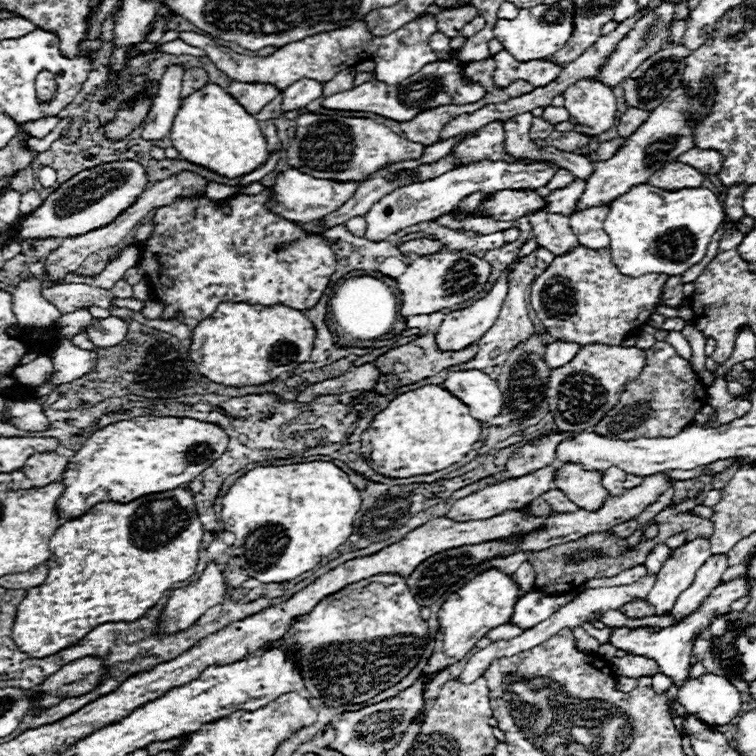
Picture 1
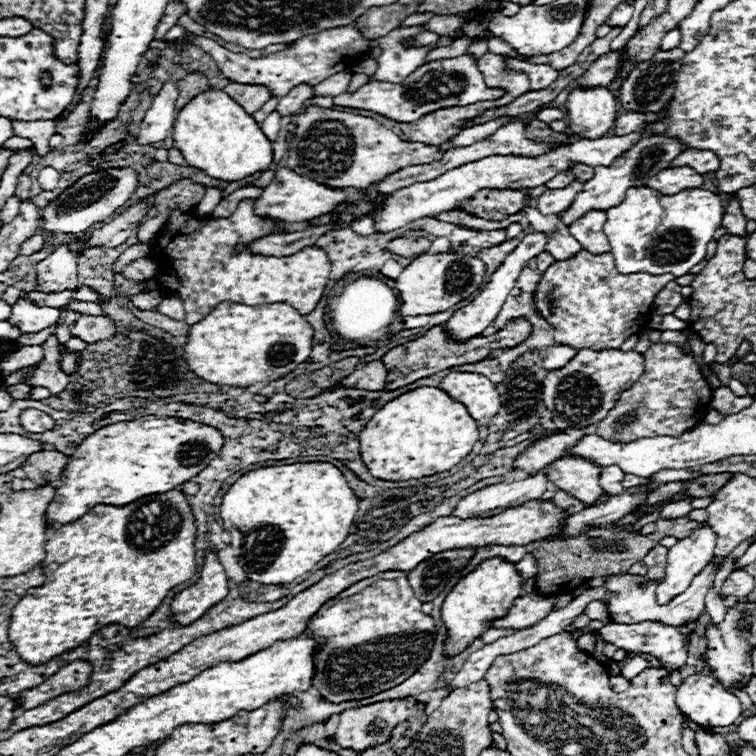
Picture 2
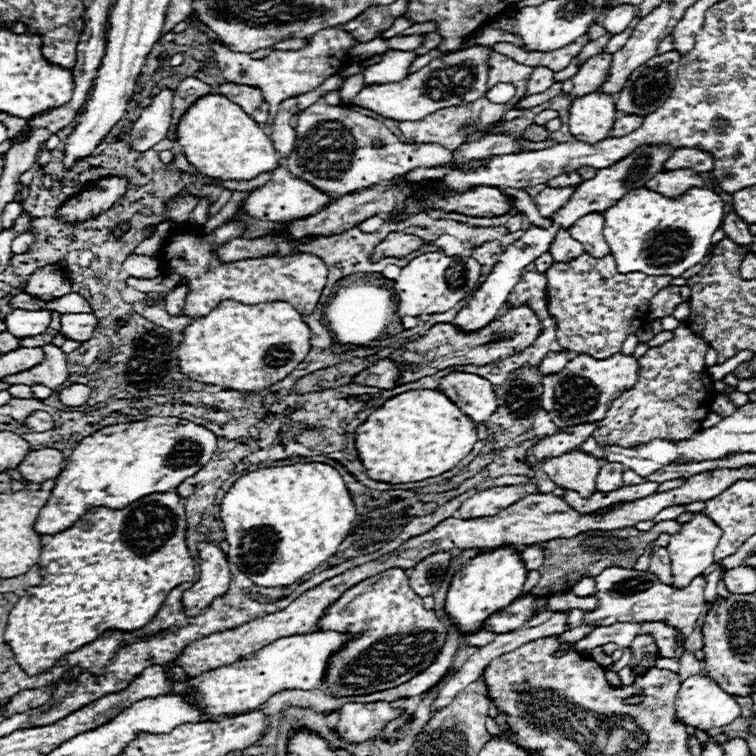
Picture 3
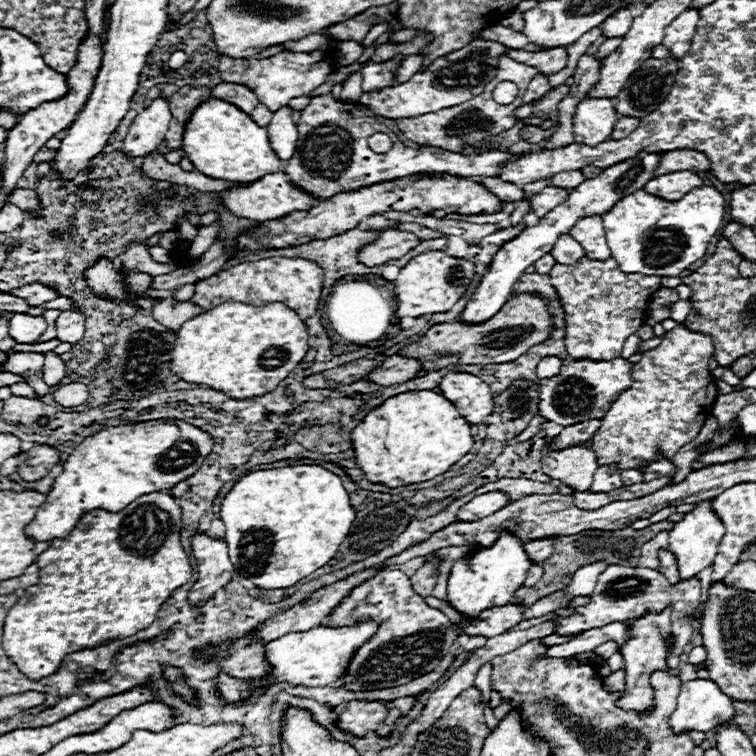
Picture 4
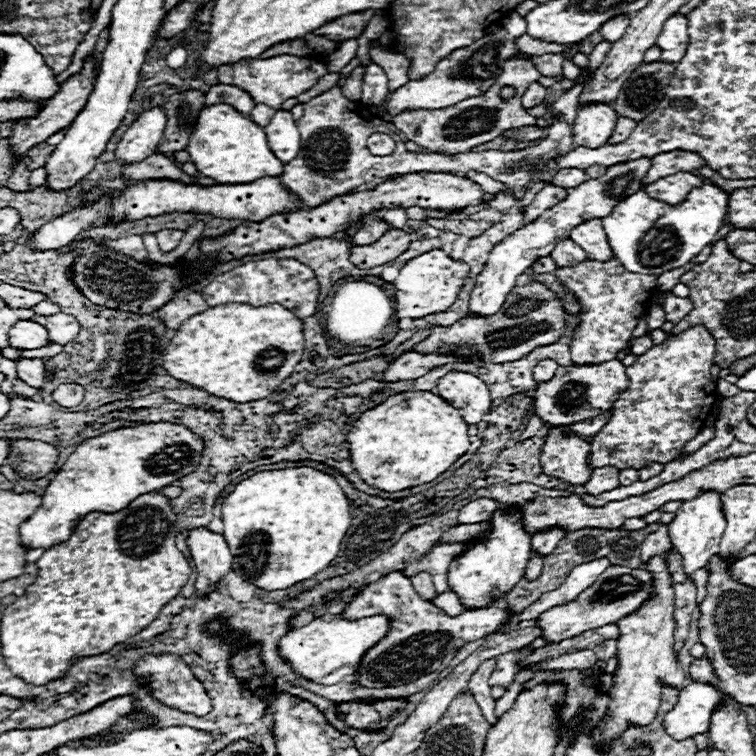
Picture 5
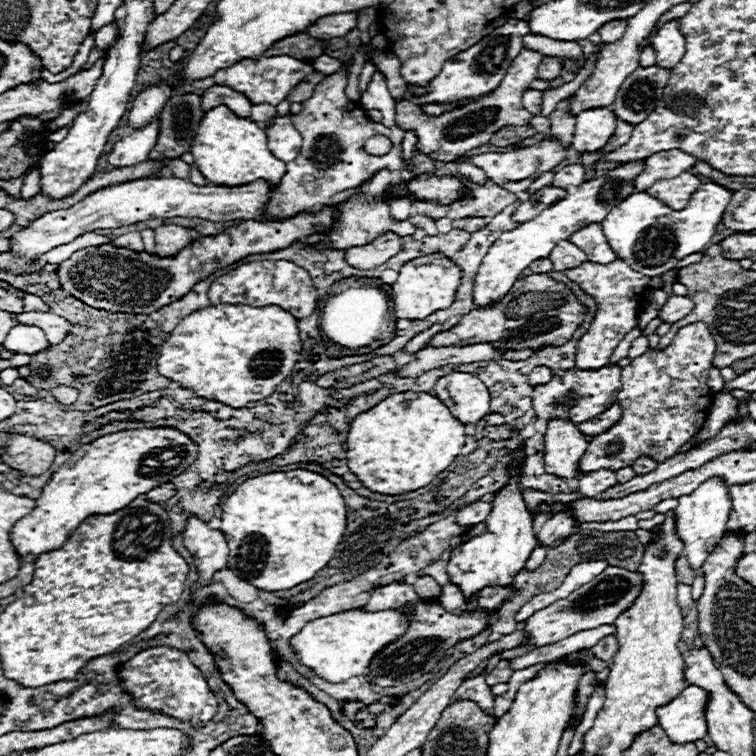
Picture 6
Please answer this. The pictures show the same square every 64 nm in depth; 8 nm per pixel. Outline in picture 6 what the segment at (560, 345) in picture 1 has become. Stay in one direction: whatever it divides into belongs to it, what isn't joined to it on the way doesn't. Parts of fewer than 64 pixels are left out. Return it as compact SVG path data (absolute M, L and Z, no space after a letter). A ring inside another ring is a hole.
M536 366L536 368L530 372L530 376L528 376L530 386L546 384L546 382L550 382L550 378L552 378L552 372L550 372L546 366Z

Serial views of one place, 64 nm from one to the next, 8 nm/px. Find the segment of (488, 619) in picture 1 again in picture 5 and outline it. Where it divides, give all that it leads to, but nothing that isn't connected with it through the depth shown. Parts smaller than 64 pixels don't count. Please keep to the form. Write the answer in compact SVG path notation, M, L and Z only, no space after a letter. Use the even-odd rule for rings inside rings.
M516 504L506 506L506 510L498 508L490 516L490 526L490 536L470 542L466 550L448 566L448 584L468 608L486 608L492 604L492 596L498 598L510 592L512 586L516 586L516 582L524 576L526 564L532 556L532 536L524 530L522 512Z

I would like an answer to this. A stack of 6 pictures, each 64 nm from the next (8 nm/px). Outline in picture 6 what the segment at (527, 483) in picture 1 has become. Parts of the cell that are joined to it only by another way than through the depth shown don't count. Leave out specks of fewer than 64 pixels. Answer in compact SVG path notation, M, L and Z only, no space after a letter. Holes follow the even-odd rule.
M474 502L474 504L468 504L464 508L460 508L456 512L456 522L462 526L462 528L468 528L468 526L474 526L478 522L484 522L486 516L490 514L490 504L488 502Z

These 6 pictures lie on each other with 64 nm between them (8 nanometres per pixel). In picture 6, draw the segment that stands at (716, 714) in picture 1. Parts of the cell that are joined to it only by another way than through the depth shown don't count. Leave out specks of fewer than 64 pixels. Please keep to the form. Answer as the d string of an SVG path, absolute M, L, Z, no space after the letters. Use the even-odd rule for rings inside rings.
M698 686L684 688L672 702L656 710L658 724L674 744L702 740L708 734L704 720L706 692Z

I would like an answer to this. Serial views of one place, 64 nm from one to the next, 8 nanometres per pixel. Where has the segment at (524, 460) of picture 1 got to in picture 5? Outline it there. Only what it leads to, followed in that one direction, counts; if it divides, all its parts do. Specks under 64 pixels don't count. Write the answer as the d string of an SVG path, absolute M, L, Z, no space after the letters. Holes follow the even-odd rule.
M608 410L606 414L602 414L598 418L592 418L592 420L586 420L586 422L576 422L576 424L570 426L570 430L576 432L578 436L582 436L582 438L592 438L594 434L598 434L604 428L604 424L610 418L612 418L612 410Z

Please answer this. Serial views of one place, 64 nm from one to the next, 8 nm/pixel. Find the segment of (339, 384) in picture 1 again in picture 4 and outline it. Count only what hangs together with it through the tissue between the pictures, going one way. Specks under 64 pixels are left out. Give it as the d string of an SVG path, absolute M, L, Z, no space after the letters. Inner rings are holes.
M394 354L394 356L386 358L378 370L368 374L368 378L372 382L382 384L382 386L392 386L392 384L408 382L408 380L416 378L420 370L422 370L422 362L420 360L404 358L404 356Z

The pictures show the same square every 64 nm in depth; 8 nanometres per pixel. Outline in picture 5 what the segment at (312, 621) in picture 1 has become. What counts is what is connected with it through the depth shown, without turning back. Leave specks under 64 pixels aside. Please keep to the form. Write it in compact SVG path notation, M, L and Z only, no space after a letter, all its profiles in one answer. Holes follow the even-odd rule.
M392 572L386 574L384 578L380 578L378 582L372 582L370 586L366 586L362 592L358 592L354 596L354 600L350 602L350 606L342 612L344 618L364 618L364 616L374 616L374 614L386 614L390 618L394 618L394 626L392 632L384 638L384 642L378 642L378 646L370 648L370 652L366 654L366 658L362 660L362 666L358 668L358 682L366 688L386 688L386 686L404 686L408 682L418 680L424 674L436 672L446 656L446 648L454 648L454 646L462 646L462 642L474 642L478 638L484 638L492 632L496 632L496 628L500 624L504 624L508 620L508 612L502 608L480 608L480 610L466 610L460 616L448 616L444 610L436 608L432 602L420 598L414 588L410 578L406 578L400 572Z

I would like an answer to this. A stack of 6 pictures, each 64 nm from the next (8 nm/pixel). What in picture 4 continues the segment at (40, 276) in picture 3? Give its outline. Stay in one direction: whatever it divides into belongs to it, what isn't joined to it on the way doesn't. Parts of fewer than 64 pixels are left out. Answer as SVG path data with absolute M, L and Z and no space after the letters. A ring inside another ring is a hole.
M34 282L30 286L22 286L22 288L12 288L8 294L26 300L30 306L40 306L44 302L50 302L50 300L58 298L58 294L54 290L50 290L50 288L46 288L46 286L38 284L38 282Z

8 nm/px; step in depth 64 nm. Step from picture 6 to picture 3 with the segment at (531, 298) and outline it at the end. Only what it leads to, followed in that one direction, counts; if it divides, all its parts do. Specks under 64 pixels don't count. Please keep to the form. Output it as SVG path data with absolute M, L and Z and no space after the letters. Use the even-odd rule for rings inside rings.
M518 306L518 308L508 308L504 310L498 318L494 318L494 322L490 322L488 326L480 328L480 330L474 330L474 332L460 332L454 324L436 324L432 326L422 338L418 338L416 342L408 342L404 346L400 346L398 350L394 350L388 358L394 358L396 362L402 362L402 366L406 368L406 372L402 372L402 378L398 384L402 382L412 382L412 380L418 380L418 378L424 378L424 376L430 376L430 374L436 374L438 370L444 370L448 366L458 366L458 364L476 364L476 366L484 366L484 364L490 364L490 362L496 362L496 360L504 360L504 358L510 358L518 352L522 352L530 342L534 342L542 332L542 324L538 320L538 316L534 314L534 310L530 306Z

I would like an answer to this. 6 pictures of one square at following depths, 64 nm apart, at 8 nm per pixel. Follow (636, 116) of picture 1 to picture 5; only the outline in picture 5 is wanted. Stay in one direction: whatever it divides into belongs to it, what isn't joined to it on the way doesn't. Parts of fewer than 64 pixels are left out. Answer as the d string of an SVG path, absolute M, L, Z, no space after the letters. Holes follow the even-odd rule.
M618 118L616 128L614 128L614 134L610 136L610 144L620 144L620 142L624 142L624 140L632 134L634 126L636 126L636 122L630 122L630 118Z

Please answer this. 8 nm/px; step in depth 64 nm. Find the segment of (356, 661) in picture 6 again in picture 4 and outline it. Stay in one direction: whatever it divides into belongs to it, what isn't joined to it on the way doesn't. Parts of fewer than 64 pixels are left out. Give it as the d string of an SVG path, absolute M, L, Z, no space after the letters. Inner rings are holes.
M360 622L356 626L314 626L306 632L290 632L276 640L272 640L266 648L270 664L274 666L274 676L286 680L290 684L304 684L304 686L330 686L338 682L354 656L354 652L368 642L378 632L376 622Z

